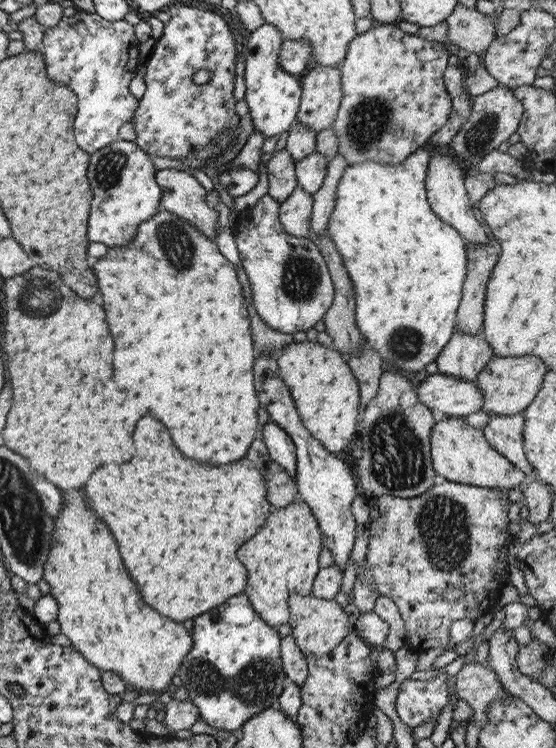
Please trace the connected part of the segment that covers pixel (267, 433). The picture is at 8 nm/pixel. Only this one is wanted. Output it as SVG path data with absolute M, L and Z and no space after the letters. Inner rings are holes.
M270 421L259 427L258 436L263 441L268 458L281 466L294 482L296 457L295 448L289 436Z

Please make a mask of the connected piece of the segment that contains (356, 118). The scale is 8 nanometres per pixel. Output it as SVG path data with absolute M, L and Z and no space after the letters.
M383 24L356 34L347 43L345 56L339 64L341 102L331 127L337 138L337 153L345 164L363 160L379 164L399 164L408 154L421 149L431 135L439 130L451 113L451 98L442 82L448 52L440 42L427 41L417 34L406 34L396 26Z

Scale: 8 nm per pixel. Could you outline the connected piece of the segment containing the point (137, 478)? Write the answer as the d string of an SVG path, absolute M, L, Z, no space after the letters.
M143 416L137 424L135 424L135 430L133 430L133 446L135 446L135 454L137 458L131 458L129 462L121 464L121 466L115 466L115 464L109 464L109 466L101 466L99 470L95 470L91 474L91 478L87 480L85 484L85 502L87 502L87 508L91 508L97 518L107 526L107 530L111 530L111 536L115 538L117 546L119 546L119 554L121 554L121 562L127 570L127 574L131 576L131 580L135 582L137 586L137 592L139 596L143 598L143 602L147 602L147 606L151 606L153 610L159 612L171 620L182 623L183 620L193 619L199 614L203 614L206 610L211 610L215 606L223 604L229 597L235 596L242 592L245 588L247 580L247 570L235 558L235 550L247 540L251 538L259 527L263 525L263 521L267 518L267 515L271 512L272 507L266 499L266 484L265 476L261 476L259 470L255 470L255 466L251 466L250 462L245 460L245 457L241 460L233 462L233 464L225 464L225 466L205 466L205 464L197 464L193 460L187 460L185 456L181 456L167 430L155 422L151 416Z

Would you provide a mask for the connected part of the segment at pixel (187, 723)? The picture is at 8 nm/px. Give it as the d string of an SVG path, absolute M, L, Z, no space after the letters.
M167 692L159 693L159 697L165 704L164 718L161 720L161 724L163 724L169 732L187 730L195 721L199 720L199 714L197 714L195 704L189 700L185 702L173 700Z

